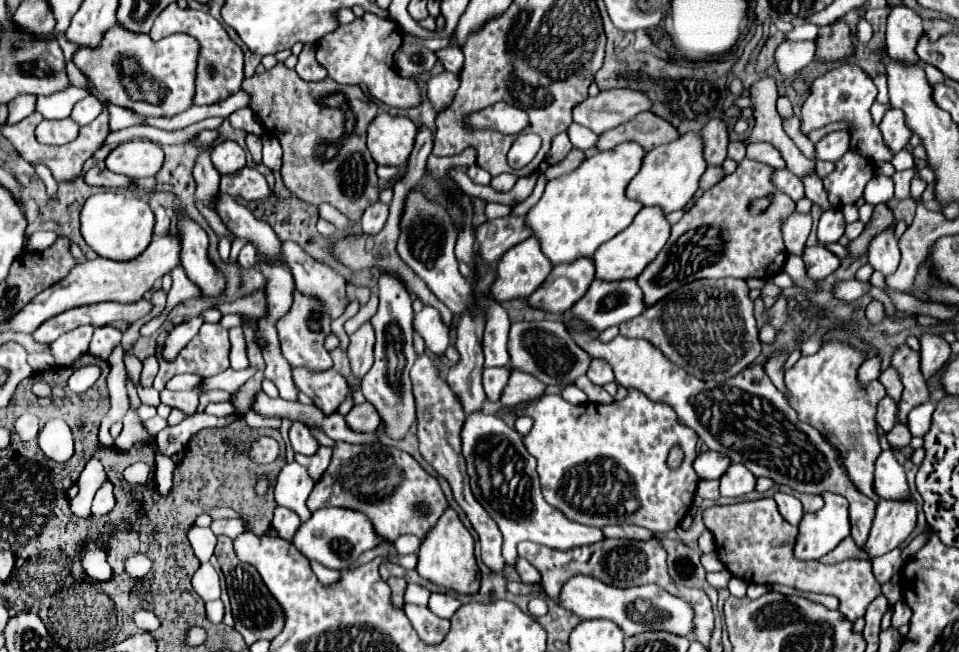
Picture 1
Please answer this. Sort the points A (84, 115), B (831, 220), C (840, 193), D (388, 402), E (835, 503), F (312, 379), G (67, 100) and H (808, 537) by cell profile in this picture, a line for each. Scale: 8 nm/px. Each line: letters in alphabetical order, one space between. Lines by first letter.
A
B
C
D
E H
F
G

